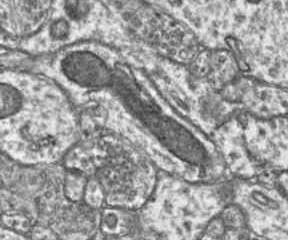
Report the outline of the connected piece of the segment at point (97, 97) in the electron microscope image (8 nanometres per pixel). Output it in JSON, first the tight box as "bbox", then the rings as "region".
{"bbox":[29,41,228,183],"region":[[[97,41],[77,42],[53,54],[34,57],[29,72],[55,81],[77,110],[102,106],[105,131],[143,151],[159,172],[190,183],[213,183],[228,175],[225,161],[215,144],[178,114],[147,75],[128,63],[115,48]]]}

